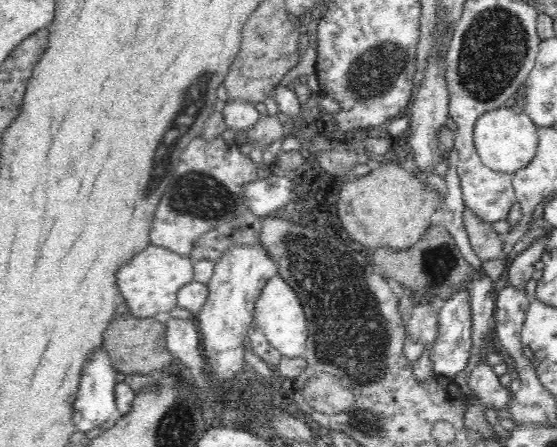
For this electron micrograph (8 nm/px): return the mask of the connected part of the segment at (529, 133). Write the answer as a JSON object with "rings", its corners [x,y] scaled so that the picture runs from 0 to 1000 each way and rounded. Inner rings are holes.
{"rings":[[[907,235],[869,251],[858,262],[851,282],[849,309],[869,369],[887,383],[917,389],[944,374],[962,347],[968,329],[968,306],[959,273],[937,246]]]}

